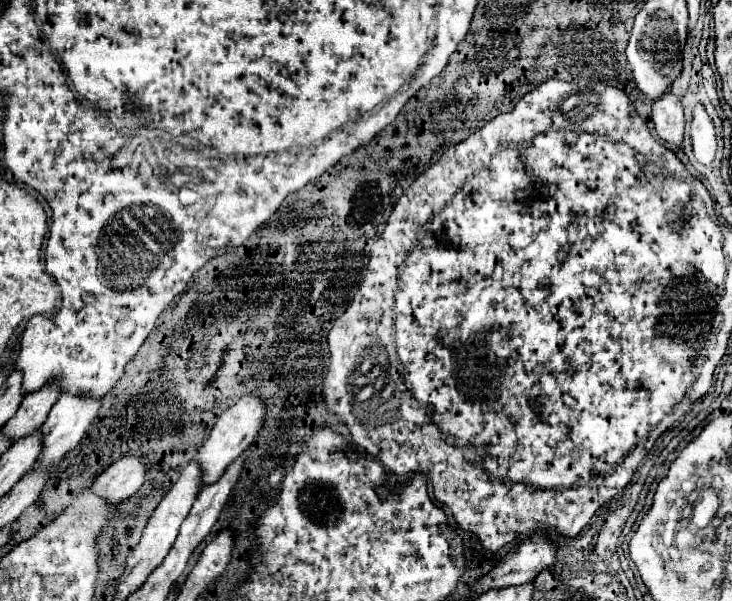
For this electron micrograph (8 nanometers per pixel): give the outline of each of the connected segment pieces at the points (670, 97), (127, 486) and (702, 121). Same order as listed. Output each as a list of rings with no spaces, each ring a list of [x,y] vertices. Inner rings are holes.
[[[666,92],[666,96],[662,96],[652,104],[652,122],[656,126],[656,134],[664,142],[682,148],[686,120],[684,120],[682,104],[672,92]]]
[[[122,456],[96,478],[94,494],[106,498],[106,502],[124,502],[144,484],[146,464],[146,456]]]
[[[698,104],[694,110],[694,120],[692,120],[692,146],[694,146],[694,156],[702,164],[710,164],[716,154],[716,132],[714,124],[708,118],[706,110]]]

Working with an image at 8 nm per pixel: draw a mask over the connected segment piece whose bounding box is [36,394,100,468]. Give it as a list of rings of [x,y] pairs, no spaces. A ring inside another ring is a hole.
[[[62,394],[58,398],[58,402],[52,406],[48,420],[42,426],[42,454],[36,462],[36,466],[48,468],[48,466],[56,464],[58,460],[62,460],[70,450],[74,450],[78,446],[78,442],[82,440],[90,422],[96,418],[98,408],[100,408],[100,398],[82,398],[82,396]]]

